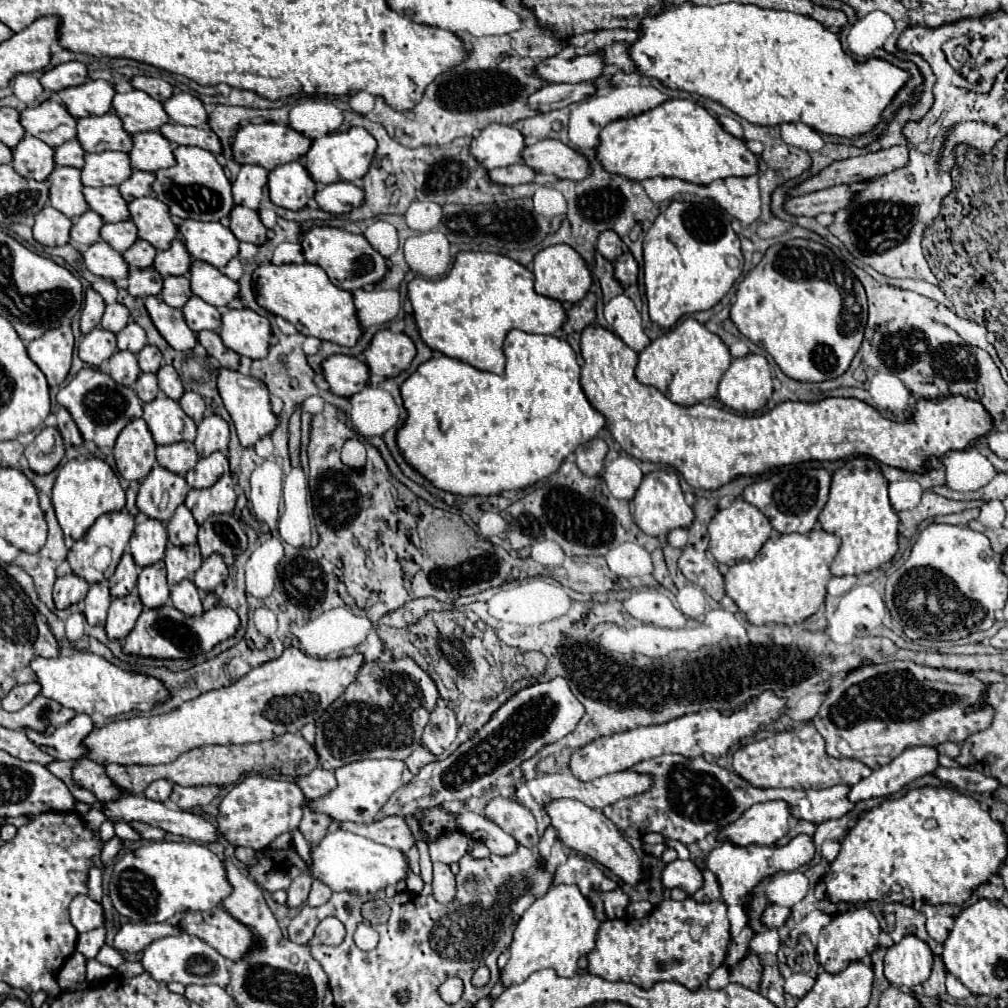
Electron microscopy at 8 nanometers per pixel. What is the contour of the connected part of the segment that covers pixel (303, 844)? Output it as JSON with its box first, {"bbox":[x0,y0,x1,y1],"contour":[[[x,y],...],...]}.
{"bbox":[293,831,312,867],"contour":[[[295,831],[295,837],[293,837],[293,845],[301,858],[307,863],[309,867],[312,865],[310,856],[310,845],[309,842],[303,837],[302,833]]]}

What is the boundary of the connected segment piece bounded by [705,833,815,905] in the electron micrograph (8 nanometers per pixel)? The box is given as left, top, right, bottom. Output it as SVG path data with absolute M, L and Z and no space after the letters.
M797 835L793 837L787 845L777 847L763 847L763 845L729 845L729 843L721 843L717 845L707 861L707 867L715 873L715 877L719 879L719 887L721 887L721 899L727 905L747 905L753 897L753 889L769 875L777 873L777 871L797 871L799 867L807 865L815 855L815 845L813 845L813 837L809 835Z

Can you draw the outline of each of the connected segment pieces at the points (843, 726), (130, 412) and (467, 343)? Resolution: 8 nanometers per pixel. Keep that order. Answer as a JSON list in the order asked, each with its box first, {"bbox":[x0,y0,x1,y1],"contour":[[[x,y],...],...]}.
[{"bbox":[815,661,993,769],"contour":[[[891,661],[879,665],[865,665],[851,671],[841,685],[827,693],[825,703],[815,715],[815,729],[825,739],[825,749],[831,757],[841,757],[837,743],[843,739],[857,753],[857,757],[871,769],[879,769],[891,759],[899,757],[913,745],[939,745],[945,741],[963,743],[969,735],[979,733],[993,721],[993,709],[983,705],[977,711],[967,707],[981,701],[987,681],[977,679],[967,671],[935,669],[913,661]]]},{"bbox":[57,367,143,449],"contour":[[[83,367],[59,393],[57,403],[63,405],[75,419],[85,441],[95,441],[99,449],[113,449],[117,435],[133,419],[139,419],[143,413],[143,403],[137,397],[133,387],[117,385],[109,373],[103,373],[97,367]]]},{"bbox":[409,251,565,375],"contour":[[[461,251],[445,277],[435,281],[415,277],[409,283],[409,301],[419,335],[433,351],[503,375],[505,357],[501,347],[511,329],[555,335],[565,323],[563,303],[535,293],[533,283],[533,273],[505,255]]]}]

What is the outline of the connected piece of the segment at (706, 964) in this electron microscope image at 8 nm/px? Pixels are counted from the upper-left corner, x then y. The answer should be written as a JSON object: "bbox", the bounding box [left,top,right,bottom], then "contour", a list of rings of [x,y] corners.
{"bbox":[587,899,729,989],"contour":[[[665,899],[643,919],[603,921],[595,949],[587,955],[587,971],[607,981],[627,981],[641,989],[649,989],[657,981],[675,981],[687,989],[699,989],[725,961],[729,939],[727,905],[721,899],[709,903]]]}

